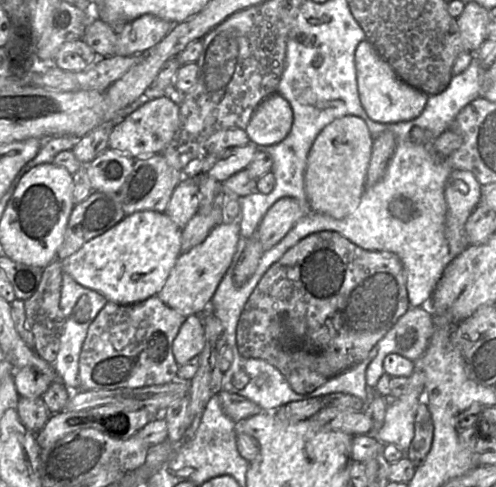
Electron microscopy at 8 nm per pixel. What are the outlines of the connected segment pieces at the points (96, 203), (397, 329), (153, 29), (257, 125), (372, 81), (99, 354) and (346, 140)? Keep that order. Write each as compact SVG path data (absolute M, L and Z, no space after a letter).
M92 191L85 200L74 206L56 259L71 256L86 242L111 229L125 216L119 192Z
M429 305L411 307L378 343L378 353L367 368L366 380L374 388L384 373L384 359L390 353L415 362L425 353L434 332Z
M144 14L125 23L117 34L114 55L132 56L156 46L172 30L174 24L153 14Z
M275 92L258 105L245 131L254 146L274 145L289 134L293 120L290 103Z
M366 38L356 48L355 66L360 101L371 119L382 123L402 122L422 113L430 95L402 80Z
M157 296L132 305L108 302L89 326L79 360L81 390L138 389L177 379L173 341L185 317Z
M356 115L337 118L320 131L309 151L304 175L311 212L342 219L358 207L365 190L373 139L366 122Z

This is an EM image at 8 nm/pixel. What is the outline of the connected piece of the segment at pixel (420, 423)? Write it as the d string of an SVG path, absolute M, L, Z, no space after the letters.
M426 402L418 406L415 417L414 437L405 457L418 467L425 461L433 442L434 424Z

